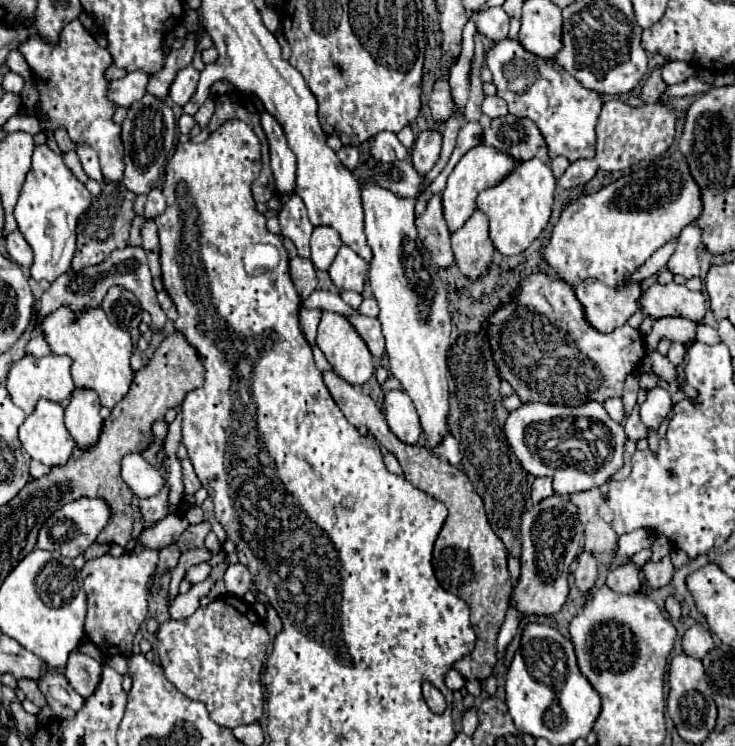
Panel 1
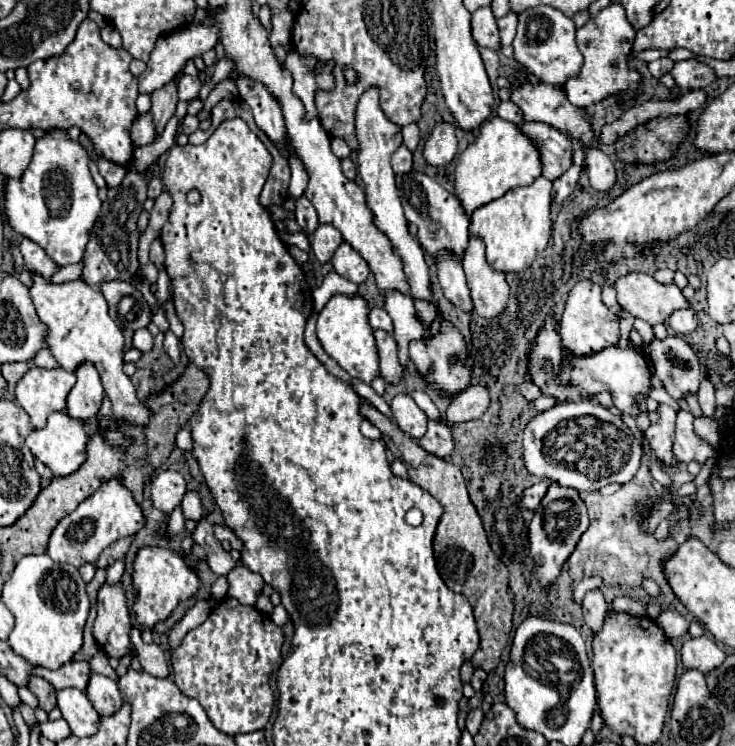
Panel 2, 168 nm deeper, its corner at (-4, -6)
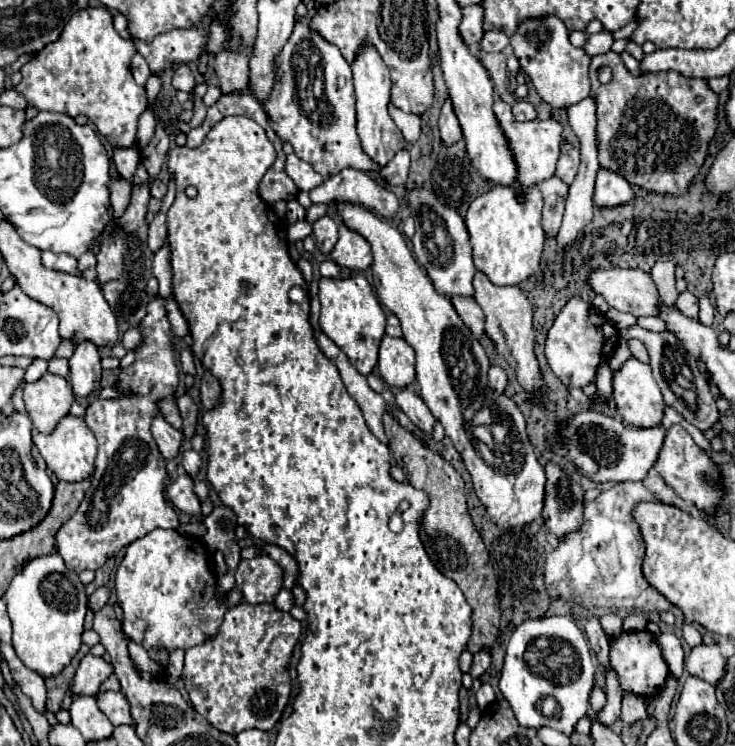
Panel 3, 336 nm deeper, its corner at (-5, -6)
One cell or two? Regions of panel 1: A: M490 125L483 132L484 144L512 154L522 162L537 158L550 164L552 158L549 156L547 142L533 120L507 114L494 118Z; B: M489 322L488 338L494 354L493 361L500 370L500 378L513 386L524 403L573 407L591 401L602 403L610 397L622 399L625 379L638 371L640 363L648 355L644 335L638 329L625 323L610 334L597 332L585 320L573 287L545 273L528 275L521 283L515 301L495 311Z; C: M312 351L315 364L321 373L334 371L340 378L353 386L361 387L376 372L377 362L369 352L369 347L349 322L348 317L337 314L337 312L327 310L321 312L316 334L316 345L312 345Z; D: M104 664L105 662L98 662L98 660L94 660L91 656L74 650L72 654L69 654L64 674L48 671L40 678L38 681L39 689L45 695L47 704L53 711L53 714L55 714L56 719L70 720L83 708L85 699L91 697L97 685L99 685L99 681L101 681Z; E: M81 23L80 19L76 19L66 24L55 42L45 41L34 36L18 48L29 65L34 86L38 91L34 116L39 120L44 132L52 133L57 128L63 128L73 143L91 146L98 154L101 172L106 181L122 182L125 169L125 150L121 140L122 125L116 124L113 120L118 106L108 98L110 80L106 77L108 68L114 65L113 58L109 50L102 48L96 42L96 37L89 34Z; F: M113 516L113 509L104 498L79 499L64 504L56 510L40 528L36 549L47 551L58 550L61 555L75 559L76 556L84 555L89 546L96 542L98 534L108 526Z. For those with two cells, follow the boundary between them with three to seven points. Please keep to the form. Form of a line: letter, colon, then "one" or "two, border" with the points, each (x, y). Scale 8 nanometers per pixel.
A: one
B: one
C: two, border (315, 345), (324, 357), (333, 370)
D: two, border (63, 675), (68, 683), (86, 698)
E: one
F: one

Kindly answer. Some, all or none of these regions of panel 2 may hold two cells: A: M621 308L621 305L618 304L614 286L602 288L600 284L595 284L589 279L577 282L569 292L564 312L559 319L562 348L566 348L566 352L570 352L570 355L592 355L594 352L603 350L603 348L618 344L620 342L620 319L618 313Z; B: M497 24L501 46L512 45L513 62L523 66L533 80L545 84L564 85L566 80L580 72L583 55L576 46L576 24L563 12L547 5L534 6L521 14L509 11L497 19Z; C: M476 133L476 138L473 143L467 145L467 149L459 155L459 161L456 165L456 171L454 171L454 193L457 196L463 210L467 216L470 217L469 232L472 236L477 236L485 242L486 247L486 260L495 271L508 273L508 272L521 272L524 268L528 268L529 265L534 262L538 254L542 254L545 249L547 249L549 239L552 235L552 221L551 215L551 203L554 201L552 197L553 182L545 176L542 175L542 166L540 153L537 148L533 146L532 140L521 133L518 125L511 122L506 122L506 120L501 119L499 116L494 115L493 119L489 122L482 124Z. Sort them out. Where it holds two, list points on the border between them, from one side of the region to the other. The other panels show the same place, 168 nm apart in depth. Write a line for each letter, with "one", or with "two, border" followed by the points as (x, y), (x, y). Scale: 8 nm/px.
A: two, border (603, 288), (601, 290), (602, 301), (617, 314)
B: two, border (518, 14), (516, 32), (512, 39), (512, 44)
C: two, border (542, 175), (539, 175), (528, 185), (513, 187), (499, 197), (480, 205), (470, 216)

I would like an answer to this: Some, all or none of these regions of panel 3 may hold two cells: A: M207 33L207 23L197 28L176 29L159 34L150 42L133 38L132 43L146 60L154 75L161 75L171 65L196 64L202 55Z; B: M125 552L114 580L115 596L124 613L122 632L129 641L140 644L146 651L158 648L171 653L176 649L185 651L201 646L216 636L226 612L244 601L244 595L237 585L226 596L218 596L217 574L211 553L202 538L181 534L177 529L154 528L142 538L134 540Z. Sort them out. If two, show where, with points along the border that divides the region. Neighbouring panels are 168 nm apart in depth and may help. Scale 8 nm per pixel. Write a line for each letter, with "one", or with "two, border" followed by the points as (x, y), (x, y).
A: one
B: one

